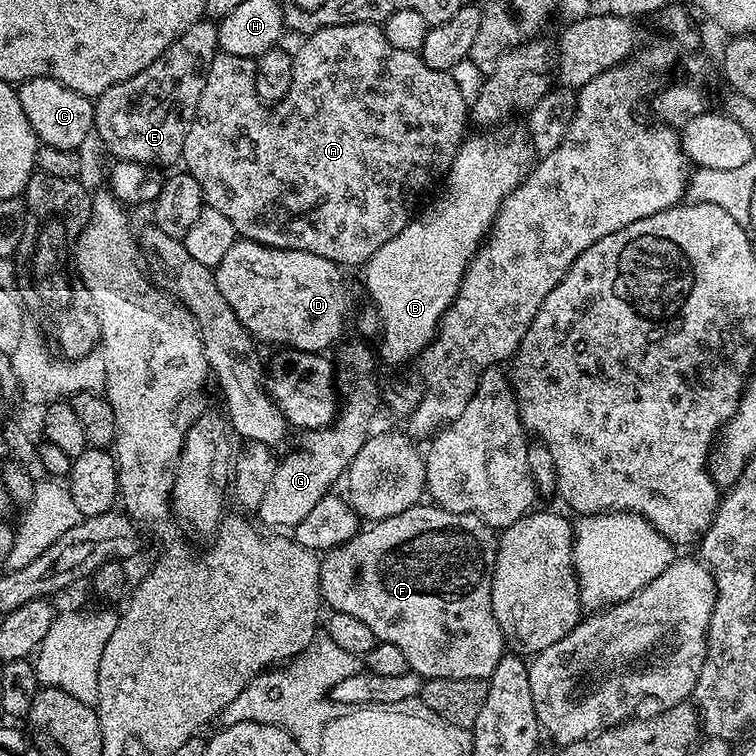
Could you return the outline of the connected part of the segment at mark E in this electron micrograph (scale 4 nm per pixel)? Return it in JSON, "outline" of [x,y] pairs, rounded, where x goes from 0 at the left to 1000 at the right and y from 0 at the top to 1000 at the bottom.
{"outline":[[[266,24],[261,32],[251,34],[213,74],[193,93],[177,98],[177,103],[167,103],[167,108],[156,108],[146,114],[134,127],[126,128],[127,161],[126,179],[132,179],[135,189],[153,212],[180,214],[192,220],[213,220],[228,217],[243,204],[246,172],[251,172],[251,161],[257,161],[257,151],[262,146],[262,130],[267,130],[267,114],[272,114],[272,98],[278,93],[278,82],[283,82],[291,62],[288,36],[279,25]]]}

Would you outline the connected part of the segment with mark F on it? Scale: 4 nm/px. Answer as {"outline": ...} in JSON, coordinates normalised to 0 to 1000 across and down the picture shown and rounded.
{"outline":[[[557,664],[532,680],[521,680],[508,688],[488,692],[485,697],[483,704],[472,702],[456,720],[440,725],[423,741],[425,795],[433,803],[435,799],[435,806],[439,810],[468,812],[468,817],[484,823],[484,828],[489,828],[489,833],[495,833],[499,848],[509,847],[526,854],[526,860],[532,860],[532,865],[537,865],[541,885],[567,899],[574,897],[644,899],[646,896],[651,894],[653,881],[659,881],[659,876],[669,866],[669,848],[653,817],[653,807],[651,806],[651,753],[648,747],[656,739],[657,705],[631,683],[623,683],[619,677],[597,677],[589,672],[578,672],[566,664]]]}

